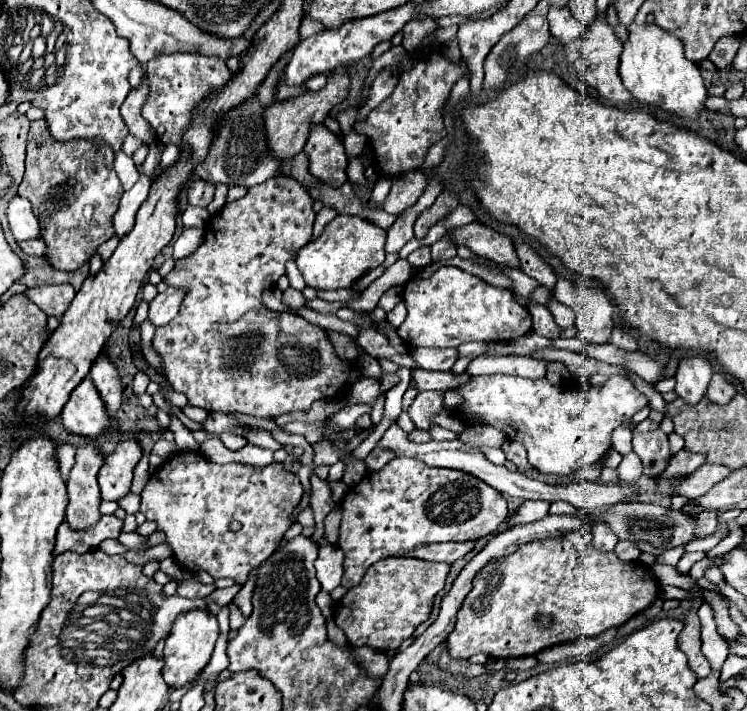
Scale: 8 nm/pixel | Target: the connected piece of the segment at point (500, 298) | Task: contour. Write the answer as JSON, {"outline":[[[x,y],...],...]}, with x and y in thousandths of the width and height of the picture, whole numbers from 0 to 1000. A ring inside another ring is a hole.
{"outline":[[[590,374],[574,391],[550,391],[539,408],[545,447],[531,470],[548,487],[604,489],[617,481],[679,481],[714,461],[711,442],[679,405],[665,405],[612,374]]]}

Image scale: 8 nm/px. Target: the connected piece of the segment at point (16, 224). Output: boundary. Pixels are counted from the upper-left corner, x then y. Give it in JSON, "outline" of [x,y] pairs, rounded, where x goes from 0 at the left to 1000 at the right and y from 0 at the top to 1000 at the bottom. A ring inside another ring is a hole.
{"outline":[[[20,276],[9,293],[9,307],[15,326],[23,340],[33,340],[41,335],[55,335],[52,312],[41,295],[41,284],[28,276]]]}

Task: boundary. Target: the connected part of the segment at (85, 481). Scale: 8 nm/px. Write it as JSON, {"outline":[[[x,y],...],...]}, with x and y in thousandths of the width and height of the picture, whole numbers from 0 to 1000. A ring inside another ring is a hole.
{"outline":[[[106,630],[100,655],[90,672],[90,737],[95,745],[116,745],[133,734],[133,684],[130,664],[138,655],[135,636],[127,630]]]}

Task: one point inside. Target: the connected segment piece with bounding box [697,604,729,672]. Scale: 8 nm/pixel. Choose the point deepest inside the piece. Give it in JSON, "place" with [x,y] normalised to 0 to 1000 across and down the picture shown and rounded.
{"place":[956,910]}

